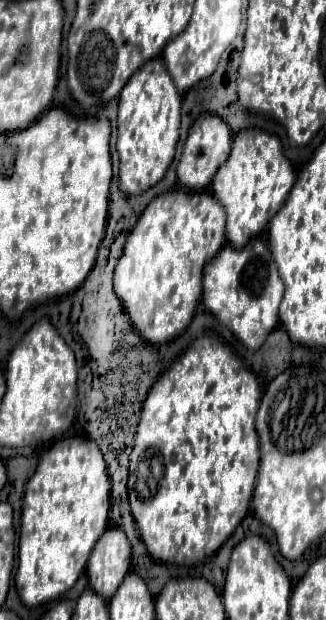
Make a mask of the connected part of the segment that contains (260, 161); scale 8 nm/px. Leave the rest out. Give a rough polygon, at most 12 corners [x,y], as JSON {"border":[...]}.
{"border":[[234,135],[212,181],[242,249],[268,227],[294,179],[278,137]]}

